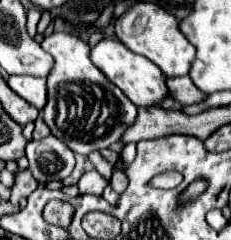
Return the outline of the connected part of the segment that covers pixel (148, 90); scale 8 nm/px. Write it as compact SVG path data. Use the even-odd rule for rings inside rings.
M102 39L96 47L90 49L90 59L92 63L116 85L122 89L122 93L138 107L150 107L160 103L168 89L166 89L166 77L164 73L146 57L136 55L132 51L128 51L128 47L124 47L120 41L116 39Z

